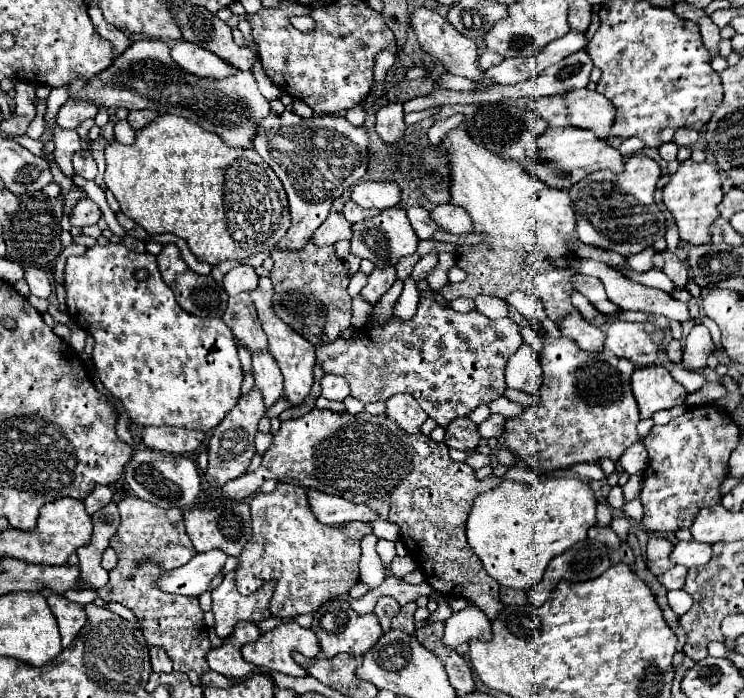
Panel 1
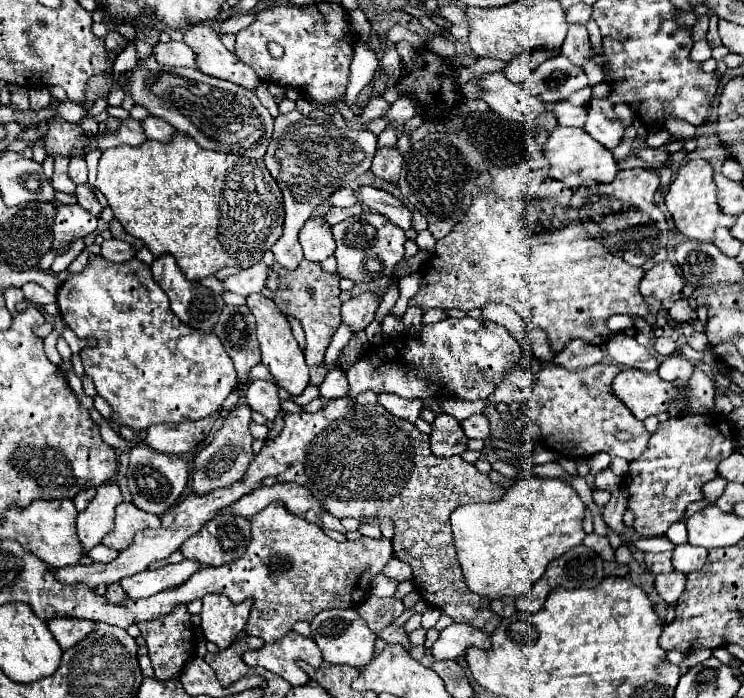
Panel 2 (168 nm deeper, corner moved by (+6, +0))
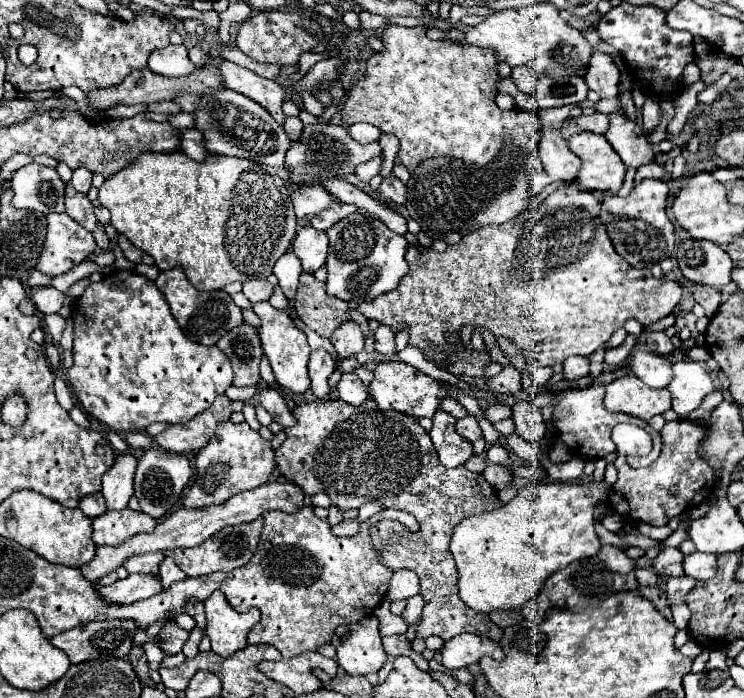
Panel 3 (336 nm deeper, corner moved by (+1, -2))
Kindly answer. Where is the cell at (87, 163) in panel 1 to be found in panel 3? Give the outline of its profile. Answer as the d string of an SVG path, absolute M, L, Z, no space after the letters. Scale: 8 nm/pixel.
M79 167L79 169L73 171L73 179L71 179L71 183L73 183L75 191L79 191L79 193L87 193L89 187L91 187L91 179L93 179L93 173L91 173L89 169L85 169L85 167Z

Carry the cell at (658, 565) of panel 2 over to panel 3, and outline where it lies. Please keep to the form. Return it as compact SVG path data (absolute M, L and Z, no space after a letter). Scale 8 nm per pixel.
M663 549L655 559L653 559L653 569L661 577L679 577L683 575L683 553L679 549Z

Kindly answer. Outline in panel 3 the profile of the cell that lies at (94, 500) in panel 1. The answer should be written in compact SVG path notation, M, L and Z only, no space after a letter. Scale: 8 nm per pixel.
M93 493L93 495L87 495L85 499L81 499L79 503L79 509L87 515L87 517L99 517L101 513L105 513L105 499L101 493Z

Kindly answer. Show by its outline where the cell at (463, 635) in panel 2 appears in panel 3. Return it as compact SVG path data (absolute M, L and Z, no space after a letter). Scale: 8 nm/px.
M463 633L463 635L457 635L449 641L445 641L445 645L441 649L441 665L447 671L455 671L455 669L467 667L471 663L477 663L485 655L501 661L503 649L499 643L495 643L487 637Z

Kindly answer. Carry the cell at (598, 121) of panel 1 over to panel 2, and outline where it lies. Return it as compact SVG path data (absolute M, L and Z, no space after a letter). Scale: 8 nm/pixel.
M592 99L588 103L588 121L584 131L600 141L606 149L618 147L624 139L624 125L608 99Z

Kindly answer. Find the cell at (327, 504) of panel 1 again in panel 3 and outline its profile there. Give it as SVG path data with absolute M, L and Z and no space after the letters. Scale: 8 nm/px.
M269 481L263 483L261 487L253 489L253 491L243 491L233 495L231 499L227 499L221 505L209 505L209 507L201 507L201 509L187 509L181 507L179 511L171 513L165 521L161 521L153 533L143 533L143 535L135 535L133 539L127 539L123 545L119 547L97 547L97 553L93 557L91 563L81 567L81 573L97 583L99 577L103 577L109 571L115 571L117 567L121 567L121 563L129 557L129 555L137 555L137 553L147 553L147 551L173 551L177 547L195 547L201 545L205 539L209 539L215 531L223 529L225 525L239 525L239 523L251 523L257 517L261 517L267 511L285 511L285 513L295 513L303 507L303 491L293 485L293 483L277 483L277 481Z

